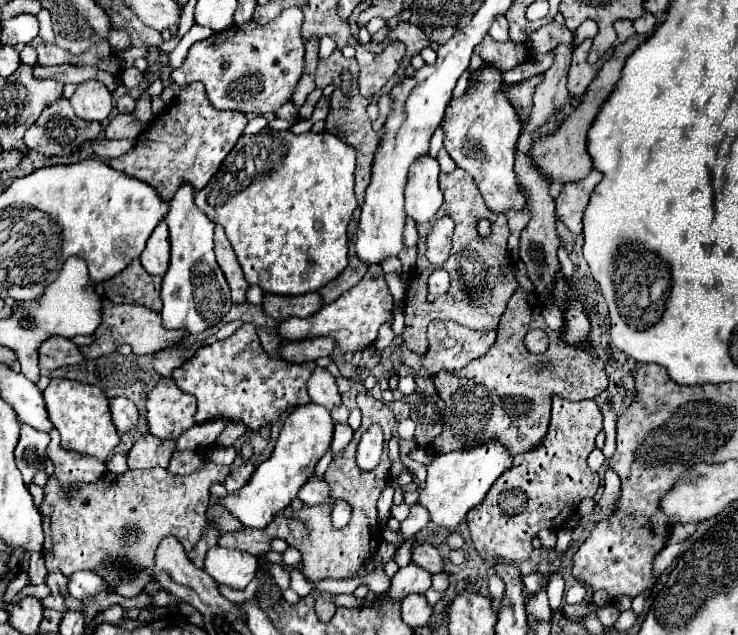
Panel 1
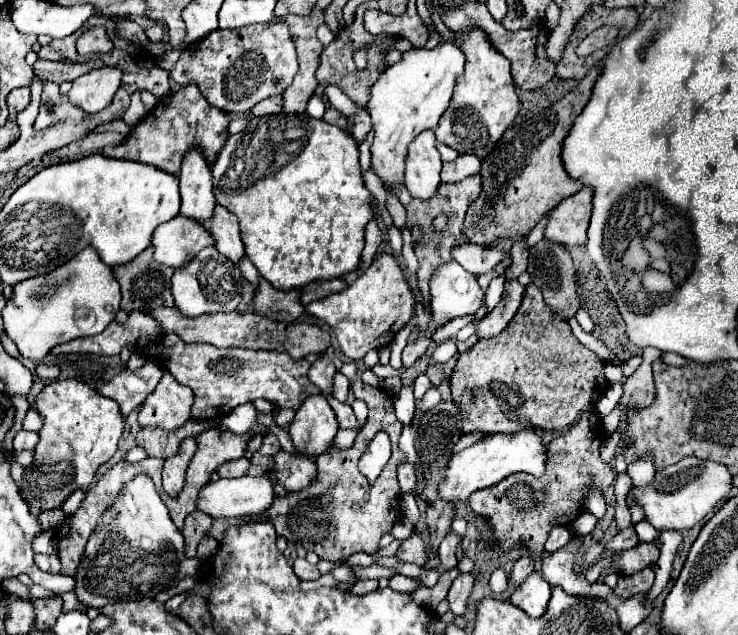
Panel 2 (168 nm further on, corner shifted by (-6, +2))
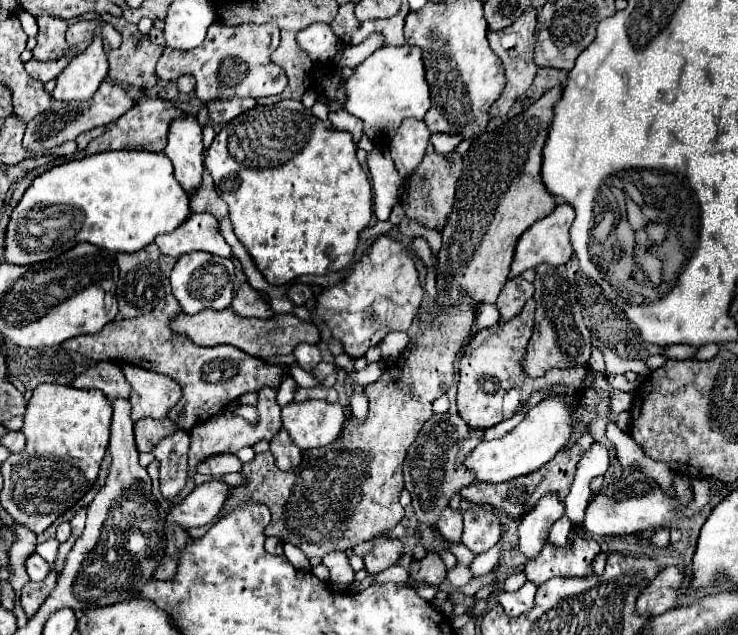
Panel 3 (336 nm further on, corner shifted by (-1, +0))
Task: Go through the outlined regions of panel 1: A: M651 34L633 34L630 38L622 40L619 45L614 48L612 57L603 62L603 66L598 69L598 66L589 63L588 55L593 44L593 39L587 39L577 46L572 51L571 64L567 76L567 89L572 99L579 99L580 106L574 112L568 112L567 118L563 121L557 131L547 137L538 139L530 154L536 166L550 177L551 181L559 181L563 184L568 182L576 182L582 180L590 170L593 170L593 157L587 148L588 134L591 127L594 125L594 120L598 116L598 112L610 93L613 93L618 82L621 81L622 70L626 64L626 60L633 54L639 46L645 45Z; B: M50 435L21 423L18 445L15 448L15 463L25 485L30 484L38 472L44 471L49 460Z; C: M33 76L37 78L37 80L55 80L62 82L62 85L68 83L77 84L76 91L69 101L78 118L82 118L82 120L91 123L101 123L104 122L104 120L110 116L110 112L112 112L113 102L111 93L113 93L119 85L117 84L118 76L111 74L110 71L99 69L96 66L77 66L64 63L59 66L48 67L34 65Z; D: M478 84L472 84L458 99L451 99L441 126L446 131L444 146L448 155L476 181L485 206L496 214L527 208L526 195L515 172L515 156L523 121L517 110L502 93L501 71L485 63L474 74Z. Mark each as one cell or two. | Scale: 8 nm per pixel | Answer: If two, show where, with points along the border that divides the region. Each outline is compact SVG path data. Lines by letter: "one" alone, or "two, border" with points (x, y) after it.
A: two, border (599, 69), (589, 84), (579, 99)
B: one
C: two, border (78, 85), (83, 81), (95, 79), (110, 93)
D: one

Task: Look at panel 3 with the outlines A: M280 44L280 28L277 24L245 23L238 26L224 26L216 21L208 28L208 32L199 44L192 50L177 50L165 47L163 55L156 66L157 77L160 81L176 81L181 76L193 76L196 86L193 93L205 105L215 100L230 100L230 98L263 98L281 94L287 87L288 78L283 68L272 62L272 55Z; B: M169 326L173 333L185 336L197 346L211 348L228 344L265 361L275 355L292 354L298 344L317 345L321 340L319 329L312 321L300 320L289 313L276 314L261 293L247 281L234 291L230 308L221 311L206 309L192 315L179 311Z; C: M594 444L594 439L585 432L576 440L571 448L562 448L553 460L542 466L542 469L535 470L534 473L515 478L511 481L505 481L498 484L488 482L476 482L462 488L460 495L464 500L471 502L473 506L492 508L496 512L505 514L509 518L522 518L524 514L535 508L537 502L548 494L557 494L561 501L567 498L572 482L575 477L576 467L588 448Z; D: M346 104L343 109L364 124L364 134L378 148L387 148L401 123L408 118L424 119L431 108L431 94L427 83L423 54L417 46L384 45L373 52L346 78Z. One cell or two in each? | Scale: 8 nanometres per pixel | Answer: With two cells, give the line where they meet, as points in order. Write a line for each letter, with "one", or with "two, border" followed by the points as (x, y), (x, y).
A: one
B: two, border (230, 309), (240, 315), (249, 317), (267, 318), (276, 314)
C: one
D: one

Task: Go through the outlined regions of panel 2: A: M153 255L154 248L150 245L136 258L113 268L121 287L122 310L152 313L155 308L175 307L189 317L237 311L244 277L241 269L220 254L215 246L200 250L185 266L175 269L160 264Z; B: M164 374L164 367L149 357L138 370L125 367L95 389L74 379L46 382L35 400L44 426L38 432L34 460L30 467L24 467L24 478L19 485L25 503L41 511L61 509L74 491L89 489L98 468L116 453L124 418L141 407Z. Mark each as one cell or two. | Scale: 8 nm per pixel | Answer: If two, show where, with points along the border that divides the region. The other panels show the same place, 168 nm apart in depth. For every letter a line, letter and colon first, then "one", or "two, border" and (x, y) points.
A: two, border (174, 269), (170, 279), (170, 290), (175, 306)
B: two, border (94, 389), (102, 395), (111, 397), (124, 417)

